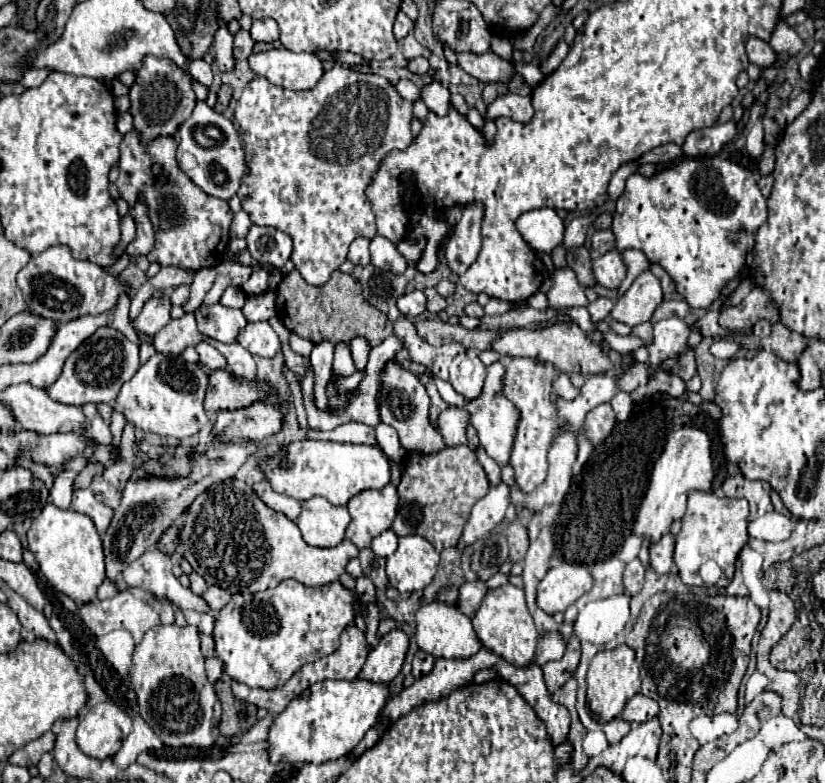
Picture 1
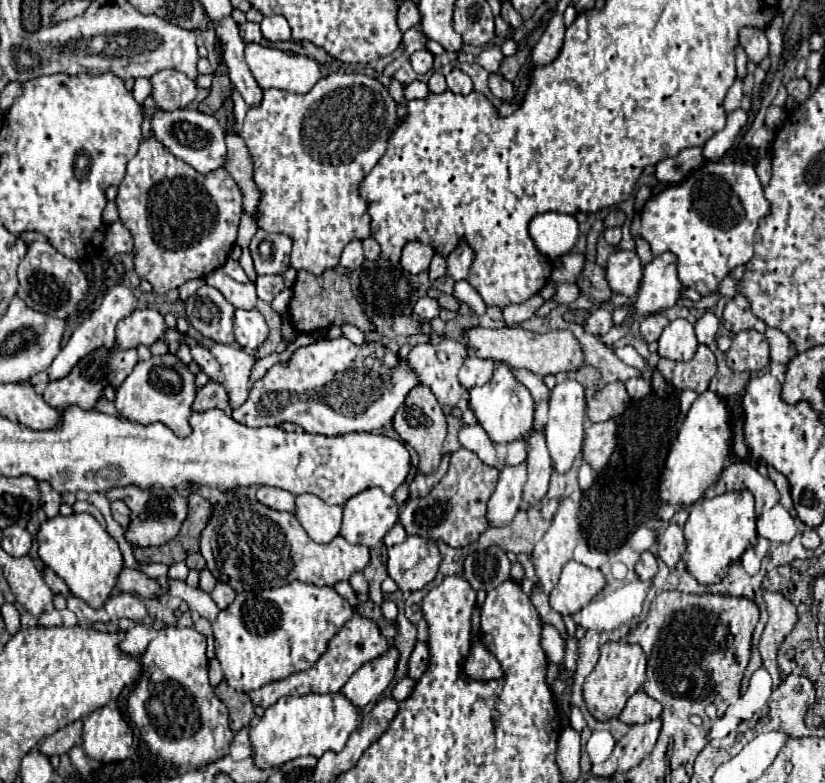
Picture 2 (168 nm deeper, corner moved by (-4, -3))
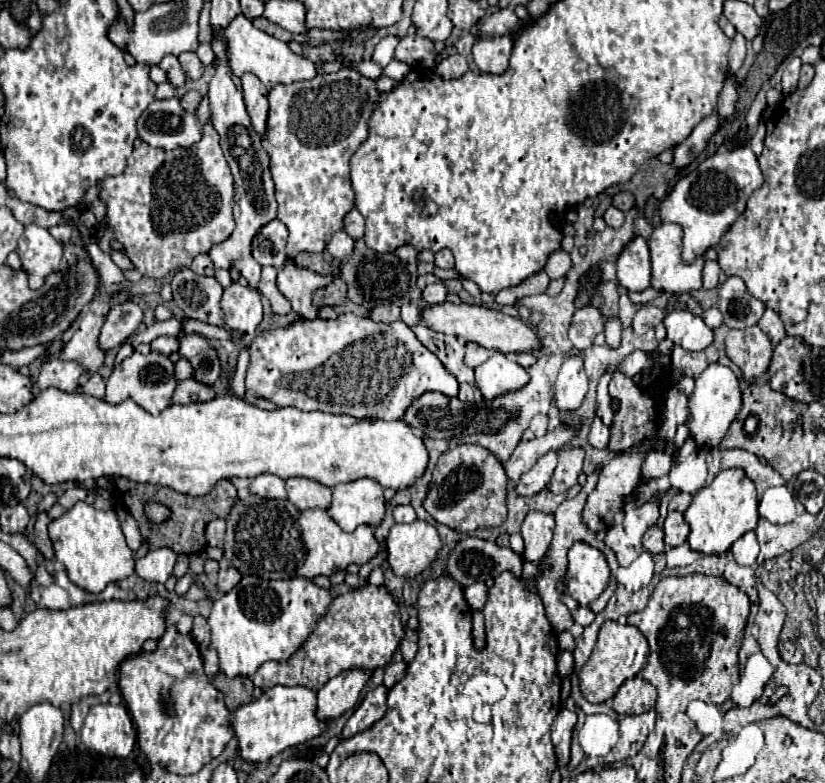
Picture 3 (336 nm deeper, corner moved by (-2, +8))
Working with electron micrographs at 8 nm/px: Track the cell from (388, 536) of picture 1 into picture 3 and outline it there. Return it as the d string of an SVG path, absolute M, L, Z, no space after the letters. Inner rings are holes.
M398 505L394 509L394 519L396 519L396 523L412 523L412 521L416 521L416 513L414 513L412 505Z

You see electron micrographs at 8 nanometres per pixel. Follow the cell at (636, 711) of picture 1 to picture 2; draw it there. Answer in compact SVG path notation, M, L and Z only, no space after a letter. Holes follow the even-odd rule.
M638 690L634 696L628 698L620 714L620 720L624 724L642 724L642 722L650 722L652 718L658 718L660 714L662 714L662 704L650 698L644 690Z

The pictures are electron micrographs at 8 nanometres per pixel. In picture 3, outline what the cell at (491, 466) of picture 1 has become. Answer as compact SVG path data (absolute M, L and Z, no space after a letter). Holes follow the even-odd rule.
M342 313L334 321L296 321L288 329L266 331L250 345L252 363L246 373L246 399L268 399L278 407L296 407L300 411L322 411L332 415L350 415L366 419L394 421L404 415L408 405L424 391L438 391L446 397L458 395L458 381L440 365L438 357L424 349L412 329L402 323L376 323L368 317Z

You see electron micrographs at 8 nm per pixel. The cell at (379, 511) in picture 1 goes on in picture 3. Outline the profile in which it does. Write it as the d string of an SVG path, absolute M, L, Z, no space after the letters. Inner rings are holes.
M356 479L336 485L328 513L344 531L354 531L358 525L378 527L386 511L382 491L382 485L374 479Z

